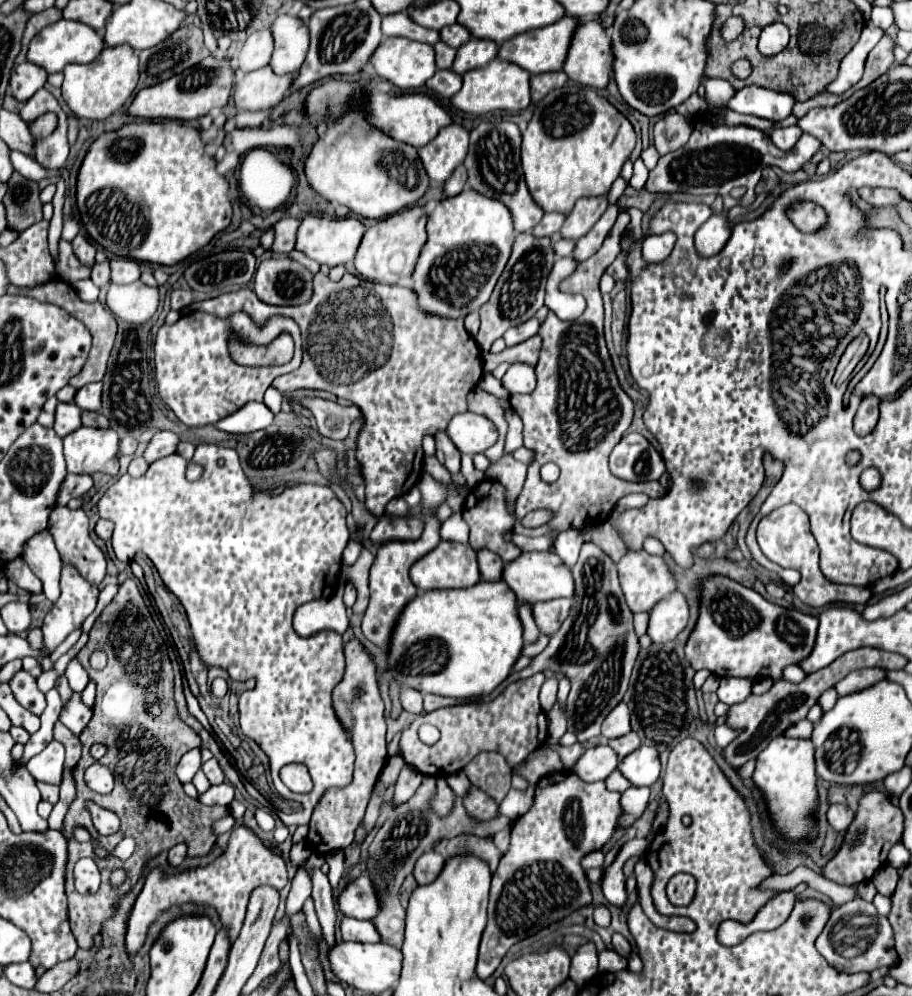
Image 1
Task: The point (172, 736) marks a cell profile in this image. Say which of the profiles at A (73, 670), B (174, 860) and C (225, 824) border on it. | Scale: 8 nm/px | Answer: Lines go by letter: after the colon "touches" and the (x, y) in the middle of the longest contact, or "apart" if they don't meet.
A: touches (83, 668)
B: touches (178, 844)
C: touches (216, 821)

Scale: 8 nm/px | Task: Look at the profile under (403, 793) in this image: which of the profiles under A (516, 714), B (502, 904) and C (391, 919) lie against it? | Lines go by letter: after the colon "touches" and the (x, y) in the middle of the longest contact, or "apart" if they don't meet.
A: touches (415, 768)
B: apart
C: touches (411, 795)

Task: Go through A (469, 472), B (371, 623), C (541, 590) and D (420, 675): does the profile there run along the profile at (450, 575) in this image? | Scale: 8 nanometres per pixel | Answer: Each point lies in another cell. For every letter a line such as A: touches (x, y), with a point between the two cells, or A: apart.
A: apart
B: touches (417, 560)
C: apart
D: touches (450, 588)

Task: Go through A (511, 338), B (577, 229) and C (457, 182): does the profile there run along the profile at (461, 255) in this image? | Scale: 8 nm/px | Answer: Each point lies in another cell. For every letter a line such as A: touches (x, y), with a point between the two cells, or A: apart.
A: apart
B: apart
C: touches (456, 194)

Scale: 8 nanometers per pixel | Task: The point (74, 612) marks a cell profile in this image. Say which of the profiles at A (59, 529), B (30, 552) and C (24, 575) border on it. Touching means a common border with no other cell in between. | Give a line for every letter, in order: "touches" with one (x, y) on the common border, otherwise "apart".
A: touches (81, 573)
B: touches (60, 583)
C: apart

